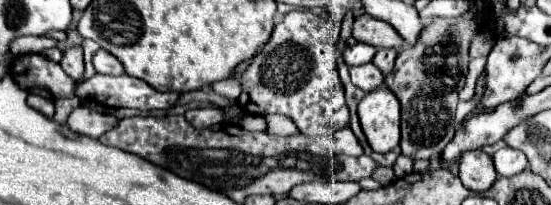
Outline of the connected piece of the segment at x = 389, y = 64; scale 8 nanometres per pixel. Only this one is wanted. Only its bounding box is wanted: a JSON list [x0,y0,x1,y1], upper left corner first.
[372,49,398,75]

